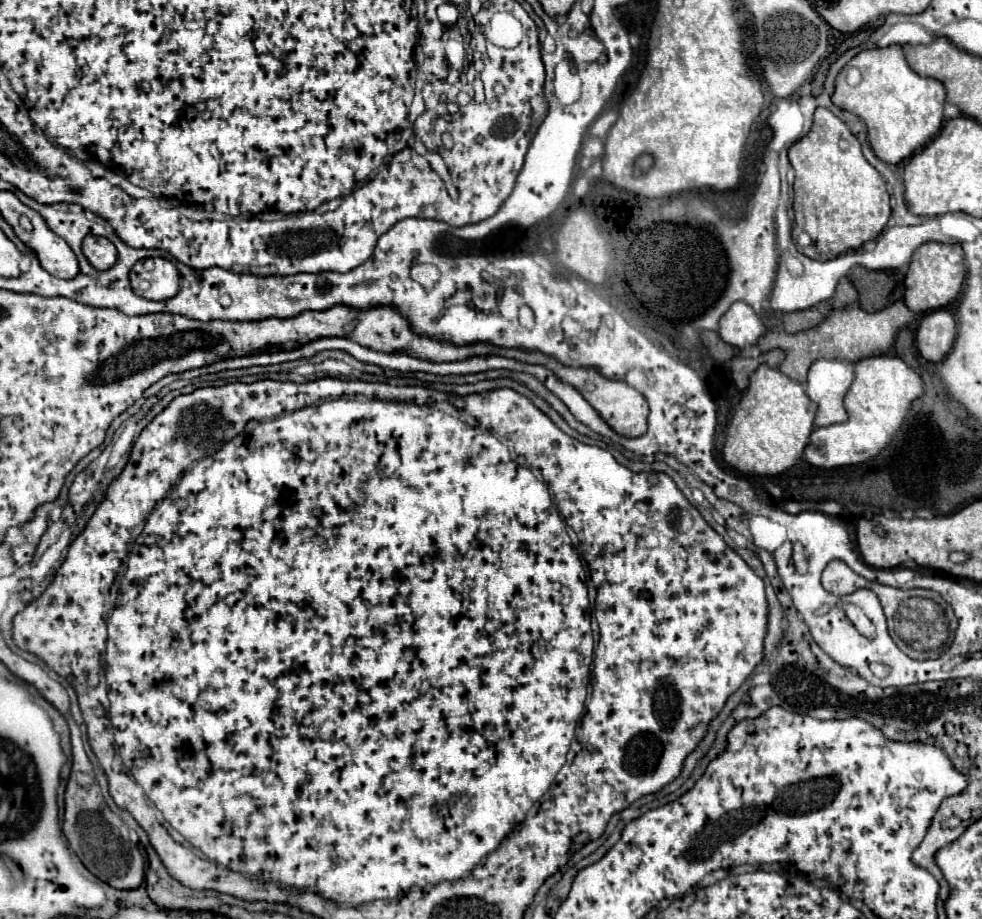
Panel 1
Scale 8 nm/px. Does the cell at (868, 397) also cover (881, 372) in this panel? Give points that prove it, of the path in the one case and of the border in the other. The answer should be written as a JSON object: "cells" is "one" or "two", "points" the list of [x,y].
{"cells":"one","points":[[871,388]]}

